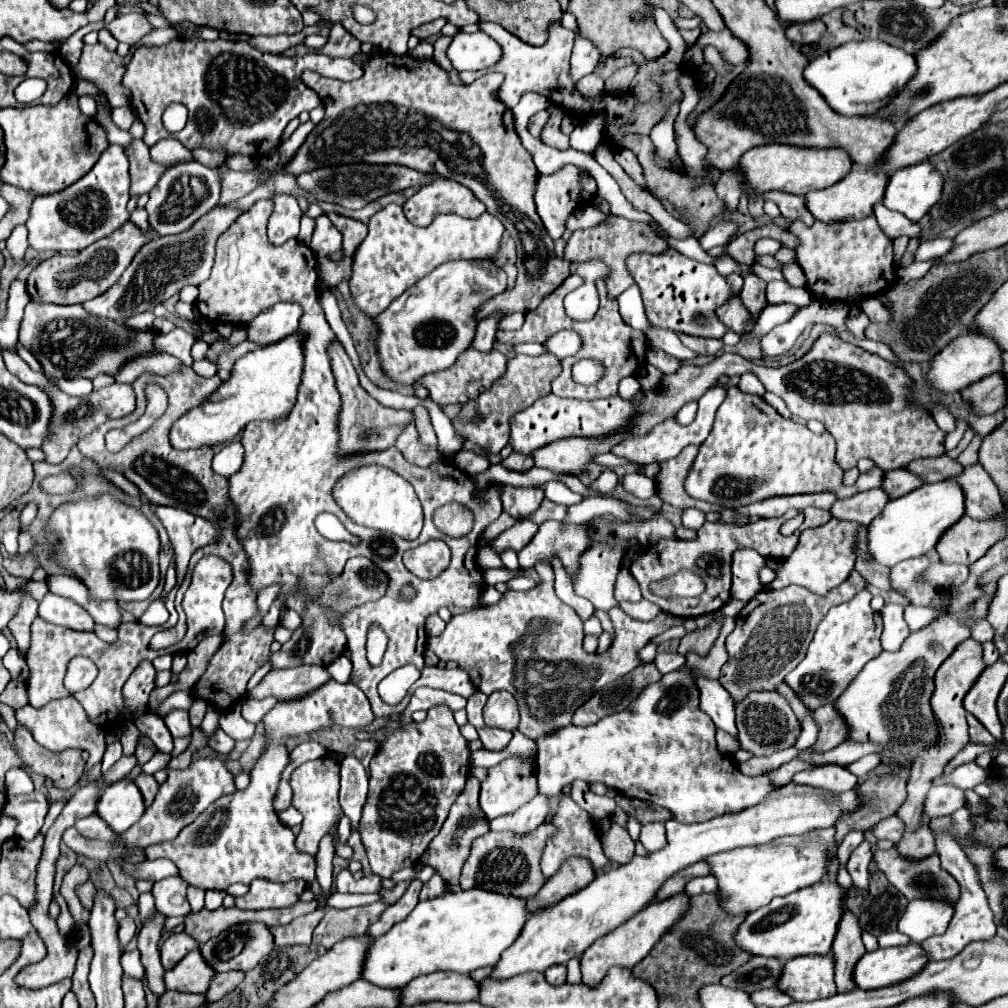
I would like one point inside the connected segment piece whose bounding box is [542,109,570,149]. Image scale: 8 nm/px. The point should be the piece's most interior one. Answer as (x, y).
(551, 133)

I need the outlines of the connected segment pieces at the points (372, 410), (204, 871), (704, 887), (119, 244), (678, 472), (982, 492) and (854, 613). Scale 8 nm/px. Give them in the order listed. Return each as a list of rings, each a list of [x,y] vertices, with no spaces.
[[[340,343],[332,345],[332,371],[336,377],[336,387],[342,395],[342,411],[340,411],[340,447],[344,453],[364,453],[370,449],[388,449],[394,445],[400,429],[414,419],[412,411],[396,411],[380,405],[374,397],[370,397],[358,383],[358,375]]]
[[[330,679],[320,689],[290,701],[280,701],[270,713],[266,713],[266,737],[268,747],[258,757],[254,769],[250,771],[250,785],[244,791],[234,791],[216,799],[194,823],[184,827],[176,839],[150,845],[146,849],[148,859],[166,857],[174,861],[180,869],[180,875],[186,883],[200,889],[228,889],[232,883],[250,885],[254,879],[270,879],[286,883],[292,879],[302,879],[306,883],[314,881],[316,861],[300,853],[294,845],[294,833],[278,819],[278,813],[272,805],[276,795],[280,775],[288,765],[286,739],[302,735],[308,731],[322,729],[326,725],[344,725],[344,727],[364,727],[374,721],[368,697],[352,683],[338,683]]]
[[[708,875],[708,877],[696,877],[696,879],[692,879],[688,885],[686,885],[686,889],[684,891],[688,891],[688,893],[692,893],[692,895],[698,895],[698,893],[710,893],[710,891],[716,891],[716,879],[712,877],[712,875]]]
[[[132,221],[120,227],[116,233],[92,243],[90,247],[74,253],[74,255],[52,255],[50,259],[42,261],[36,271],[32,271],[28,279],[30,293],[36,295],[32,301],[40,303],[56,303],[56,305],[74,305],[94,299],[108,291],[112,283],[120,279],[124,269],[130,265],[134,255],[140,251],[142,245],[154,239],[154,231],[142,231]]]
[[[690,445],[686,447],[684,451],[680,451],[680,455],[660,463],[662,471],[660,475],[656,477],[656,495],[664,501],[664,503],[670,503],[672,507],[678,507],[678,509],[686,509],[686,507],[696,507],[704,513],[708,511],[720,511],[722,507],[714,507],[710,503],[704,503],[704,501],[698,501],[698,499],[692,499],[686,491],[684,491],[684,479],[694,463],[698,455],[698,447],[696,445]]]
[[[970,465],[964,469],[960,477],[960,487],[964,489],[966,495],[966,515],[978,521],[994,519],[1004,513],[1004,505],[1000,501],[1000,495],[996,493],[996,485],[992,485],[992,479],[984,471],[984,467]]]
[[[860,591],[850,601],[832,607],[818,625],[804,661],[786,675],[786,683],[800,695],[806,707],[818,709],[826,703],[834,703],[844,693],[848,683],[856,677],[856,673],[860,673],[860,669],[870,659],[882,653],[882,617],[880,613],[872,611],[870,599],[872,595],[868,591]]]

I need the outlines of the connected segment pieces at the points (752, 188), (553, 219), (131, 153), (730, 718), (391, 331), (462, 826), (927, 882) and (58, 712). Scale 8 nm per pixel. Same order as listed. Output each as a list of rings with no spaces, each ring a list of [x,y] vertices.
[[[770,143],[750,149],[742,157],[738,167],[744,171],[748,191],[754,195],[760,195],[770,189],[780,189],[792,195],[806,195],[814,189],[826,189],[844,179],[852,169],[852,159],[844,149],[808,149]]]
[[[566,165],[552,175],[538,177],[536,207],[542,209],[542,223],[552,241],[562,237],[568,215],[584,205],[580,183],[582,173],[590,175],[576,165]]]
[[[134,139],[130,145],[124,147],[128,161],[130,161],[130,177],[132,177],[132,195],[142,195],[148,193],[156,181],[164,175],[168,165],[154,163],[150,159],[148,147],[144,145],[142,139]]]
[[[698,671],[696,673],[696,683],[700,689],[700,709],[708,713],[714,721],[714,725],[732,737],[738,737],[738,729],[734,723],[734,699],[732,695],[720,685],[720,681],[708,681],[702,677]]]
[[[448,261],[428,273],[398,301],[376,317],[380,327],[378,353],[384,371],[400,385],[448,369],[472,345],[476,335],[476,313],[484,301],[506,291],[506,273],[494,261]]]
[[[470,775],[464,791],[460,793],[460,797],[454,801],[454,805],[450,809],[448,821],[444,821],[444,827],[440,829],[438,837],[434,837],[432,845],[428,847],[428,853],[424,853],[424,857],[422,857],[422,863],[436,867],[438,873],[448,881],[448,891],[454,891],[454,887],[456,887],[460,869],[468,857],[468,849],[470,849],[472,841],[490,831],[488,821],[484,821],[484,813],[480,813],[480,805],[476,801],[478,793],[480,793],[480,781],[474,775]]]
[[[892,847],[888,851],[876,851],[874,861],[876,861],[876,867],[888,877],[888,881],[906,895],[908,901],[912,901],[912,899],[936,899],[936,901],[948,901],[948,903],[956,905],[956,901],[960,897],[958,881],[948,871],[944,871],[940,867],[940,859],[936,855],[930,855],[926,859],[906,859],[898,853],[896,847]]]
[[[64,697],[64,699],[54,699],[48,705],[36,709],[32,705],[26,705],[22,709],[16,711],[16,719],[18,723],[22,723],[24,727],[32,729],[34,739],[46,747],[48,751],[66,751],[66,749],[80,749],[80,751],[88,751],[92,755],[92,768],[96,763],[102,761],[106,743],[104,743],[104,729],[96,723],[90,721],[90,717],[86,715],[84,707],[76,701],[76,697]]]

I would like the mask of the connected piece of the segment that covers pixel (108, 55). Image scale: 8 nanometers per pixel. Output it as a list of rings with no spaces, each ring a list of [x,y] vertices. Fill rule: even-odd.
[[[102,43],[84,45],[82,59],[74,67],[74,75],[78,79],[96,81],[96,86],[105,92],[112,108],[128,105],[131,99],[130,91],[122,86],[122,75],[126,71],[128,61],[132,59],[136,45],[130,49],[128,57],[120,57],[116,51],[108,51]]]

